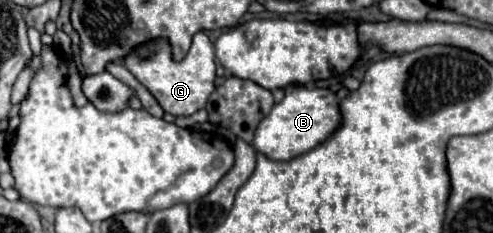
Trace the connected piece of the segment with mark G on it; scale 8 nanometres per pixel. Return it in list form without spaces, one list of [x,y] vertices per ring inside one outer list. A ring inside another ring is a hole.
[[[199,31],[193,35],[191,49],[181,61],[173,59],[171,43],[167,37],[157,37],[149,39],[137,47],[131,49],[129,55],[123,57],[123,65],[137,75],[139,83],[149,89],[149,93],[157,99],[157,103],[165,109],[165,113],[173,113],[177,117],[181,115],[191,115],[199,109],[205,107],[207,97],[215,89],[215,53],[213,53],[213,43],[211,39]]]

